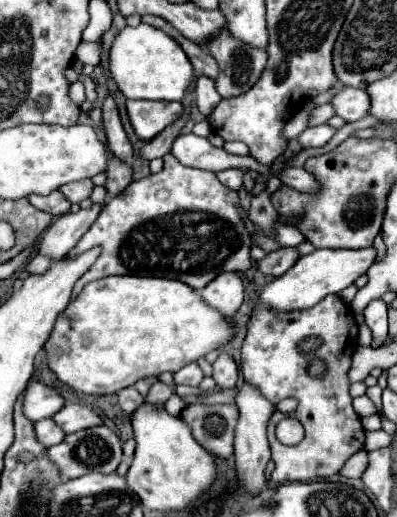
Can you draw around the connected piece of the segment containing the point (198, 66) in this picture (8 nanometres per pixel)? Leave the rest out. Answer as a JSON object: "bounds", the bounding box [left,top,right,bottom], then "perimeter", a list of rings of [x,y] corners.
{"bounds":[171,32,219,78],"perimeter":[[[171,32],[171,38],[183,48],[183,52],[187,54],[189,62],[193,64],[197,76],[203,74],[203,76],[209,76],[209,78],[217,78],[219,68],[217,68],[217,62],[215,62],[215,58],[211,54],[205,54],[205,50],[195,46],[191,40],[183,38],[179,32]]]}

